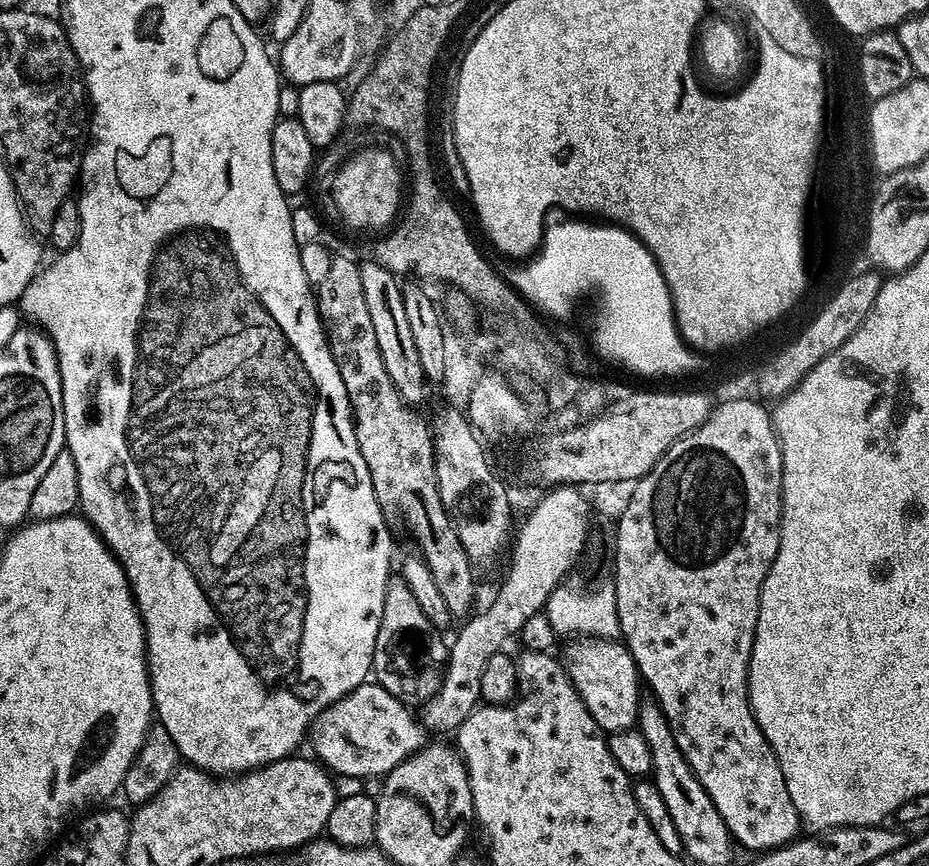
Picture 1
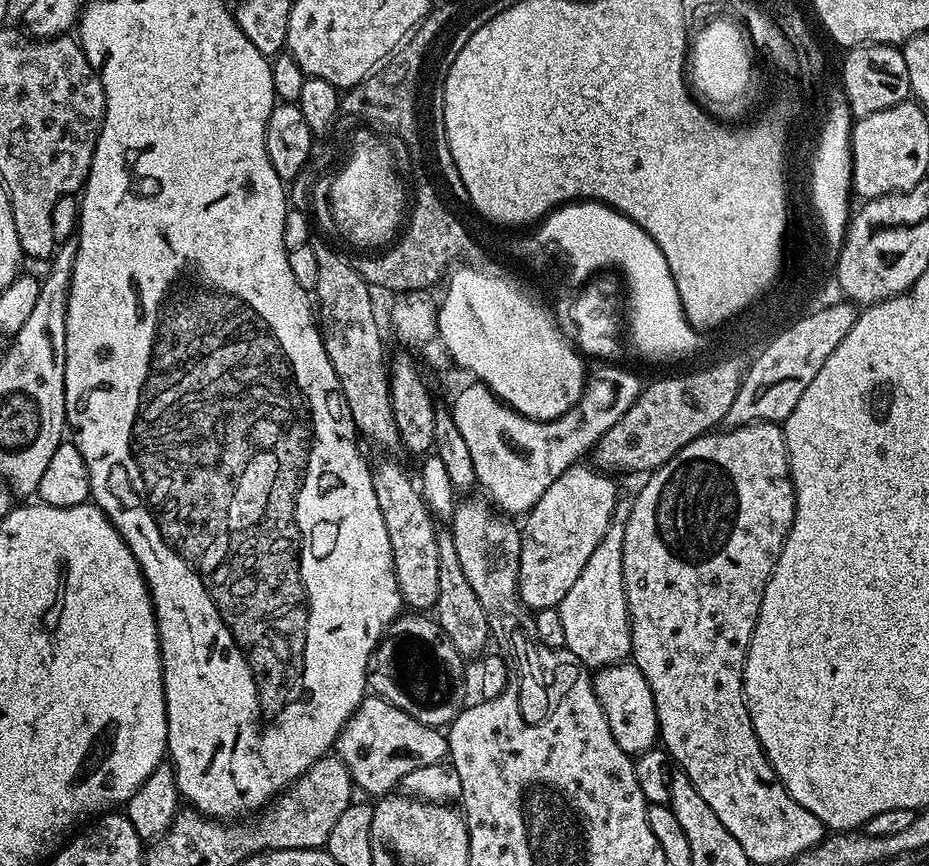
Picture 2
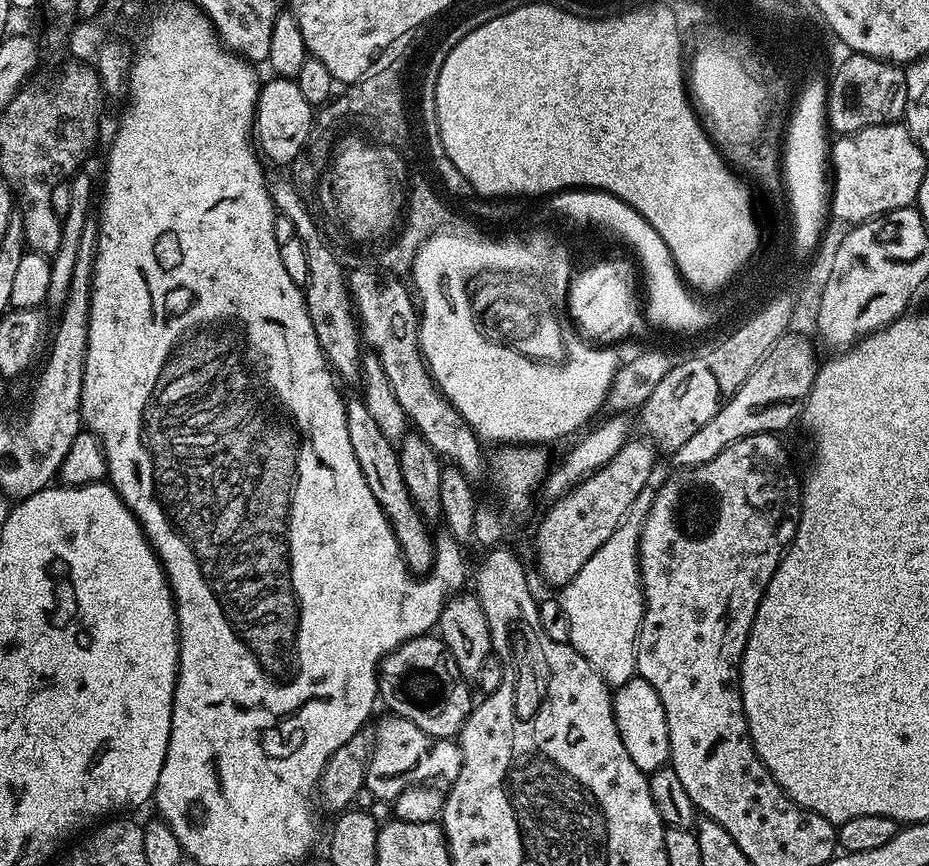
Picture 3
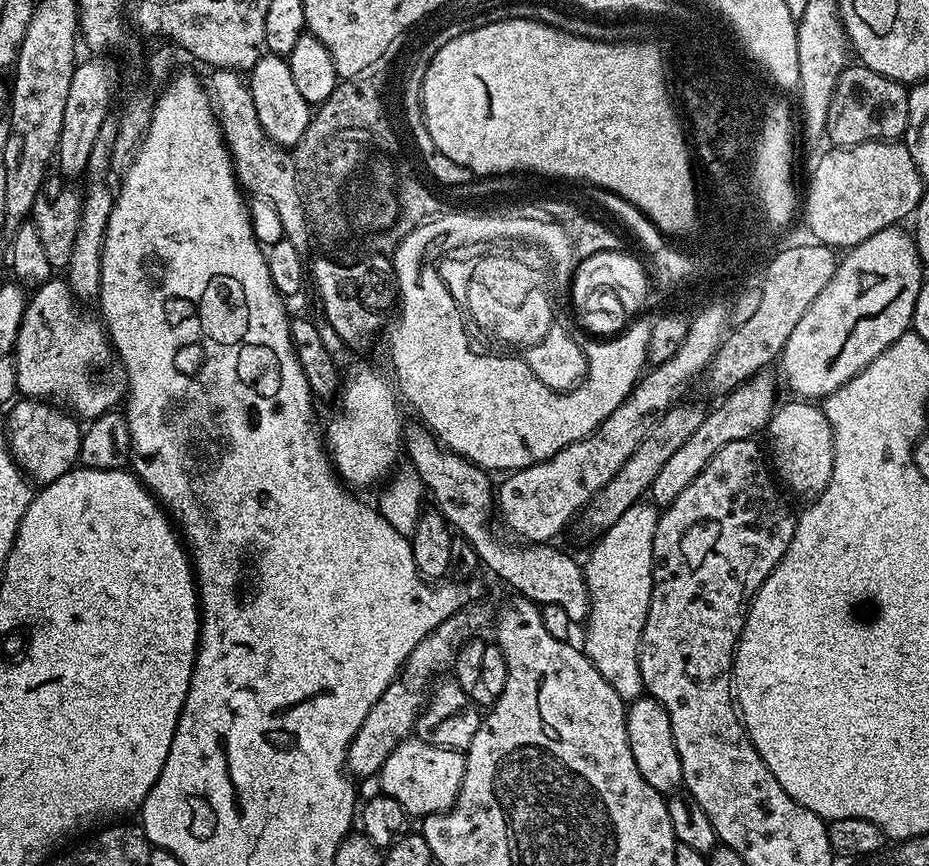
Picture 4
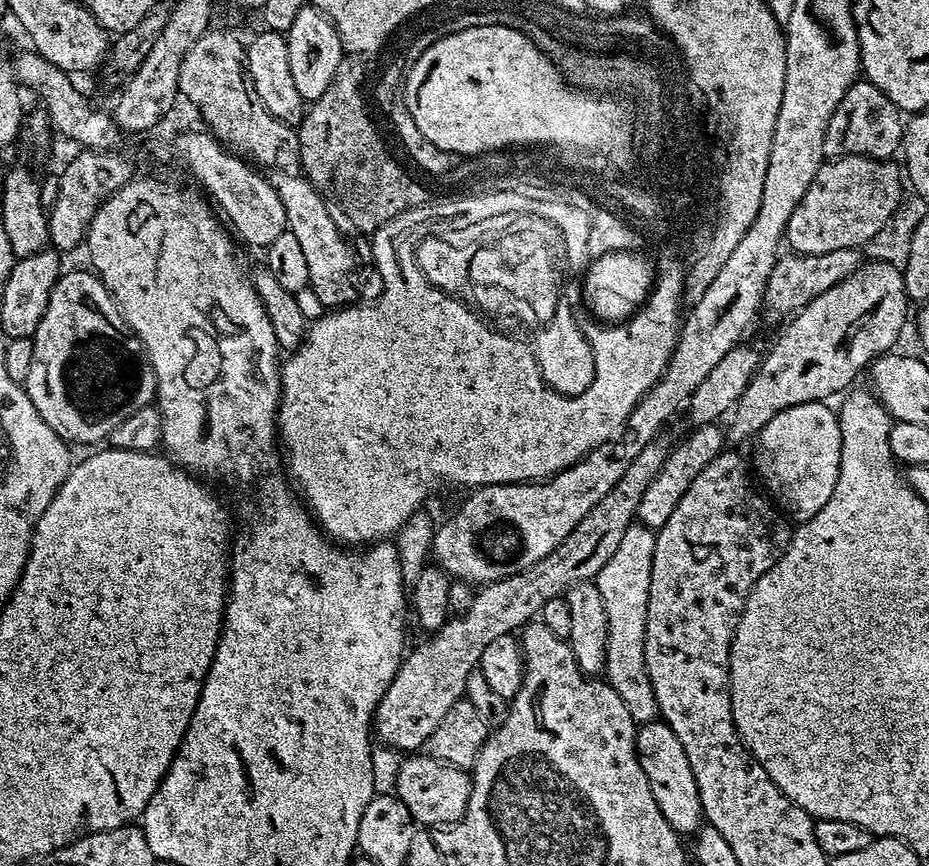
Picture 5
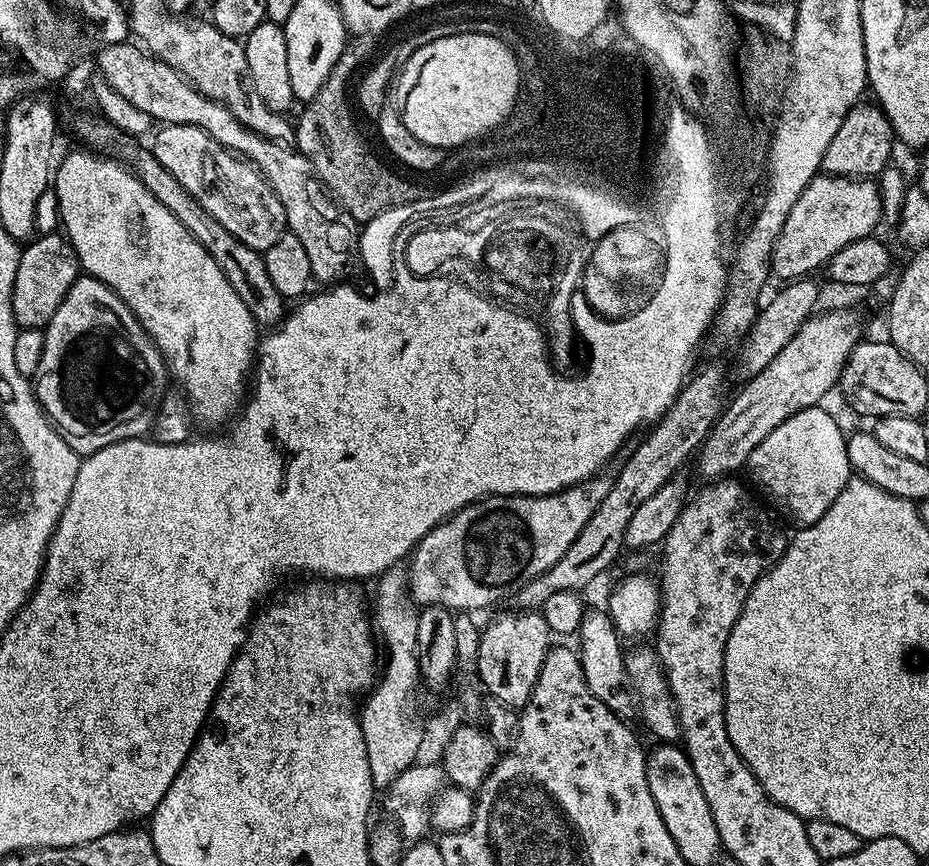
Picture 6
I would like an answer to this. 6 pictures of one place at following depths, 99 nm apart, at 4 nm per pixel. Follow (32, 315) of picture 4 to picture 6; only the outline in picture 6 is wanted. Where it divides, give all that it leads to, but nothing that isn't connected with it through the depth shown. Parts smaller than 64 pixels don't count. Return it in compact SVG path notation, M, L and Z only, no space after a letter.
M87 274L77 276L74 286L70 286L66 298L62 298L62 306L58 306L58 310L54 310L54 318L50 318L48 327L44 329L42 362L38 366L34 377L36 398L39 400L44 413L48 415L48 419L52 421L56 431L78 454L97 452L102 450L102 446L110 446L119 440L147 437L153 431L156 415L160 413L160 403L164 401L169 388L170 373L168 365L164 362L164 356L158 350L155 342L148 337L148 331L144 329L144 325L141 324L139 318L128 309L126 302L122 302L122 298L118 298L116 291L113 288L106 287L101 280L96 280L93 276Z

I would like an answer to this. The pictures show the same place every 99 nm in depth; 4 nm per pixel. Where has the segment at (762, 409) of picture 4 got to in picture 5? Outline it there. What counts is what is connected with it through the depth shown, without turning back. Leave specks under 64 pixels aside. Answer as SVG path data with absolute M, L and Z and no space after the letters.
M719 423L701 424L691 429L692 433L681 442L677 448L673 447L668 456L662 462L662 470L654 474L654 482L646 486L642 494L642 502L638 502L636 520L653 530L658 530L666 526L670 514L678 507L678 502L682 502L682 494L686 494L688 487L696 481L698 474L714 462L714 458L719 456L726 448L726 432Z

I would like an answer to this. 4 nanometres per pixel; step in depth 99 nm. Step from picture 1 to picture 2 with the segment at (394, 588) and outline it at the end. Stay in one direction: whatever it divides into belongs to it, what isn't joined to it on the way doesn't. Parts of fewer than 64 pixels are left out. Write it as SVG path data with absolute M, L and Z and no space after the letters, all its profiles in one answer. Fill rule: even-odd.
M408 615L412 616L397 616L372 651L368 663L368 688L386 702L398 706L398 710L406 710L410 718L418 718L418 722L431 728L443 729L465 707L466 660L454 650L454 642L444 636L444 631L431 615ZM435 668L440 676L452 676L453 688L449 696L428 696L428 692L436 688L431 680Z

